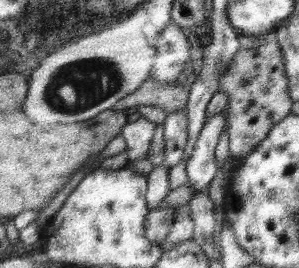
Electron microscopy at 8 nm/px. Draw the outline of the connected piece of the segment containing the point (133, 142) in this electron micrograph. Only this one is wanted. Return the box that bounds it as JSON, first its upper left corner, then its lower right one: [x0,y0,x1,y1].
[120,116,157,162]

